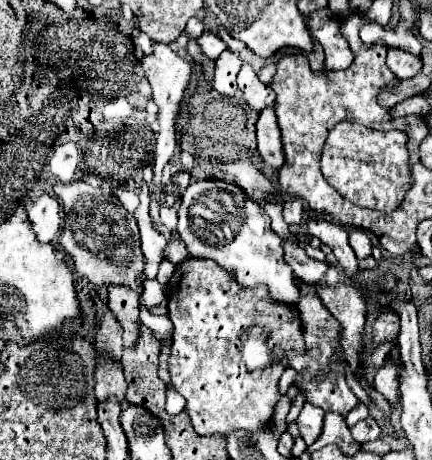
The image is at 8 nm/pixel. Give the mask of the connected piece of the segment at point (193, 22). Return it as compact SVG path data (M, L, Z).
M191 18L186 25L185 31L181 34L181 36L176 40L176 45L178 49L182 49L182 47L187 46L187 42L189 39L197 39L199 38L204 31L204 25L202 21L197 18Z

